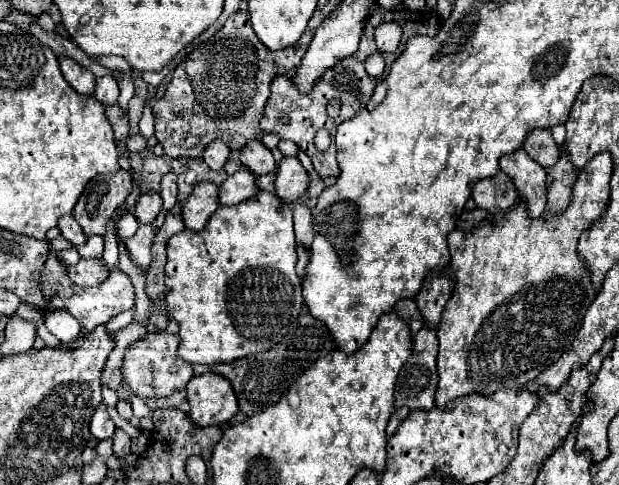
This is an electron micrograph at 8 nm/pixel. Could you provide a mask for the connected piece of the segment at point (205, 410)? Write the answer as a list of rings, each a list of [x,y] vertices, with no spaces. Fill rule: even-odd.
[[[217,373],[193,377],[187,383],[187,403],[189,419],[197,427],[227,423],[239,411],[229,381]]]

